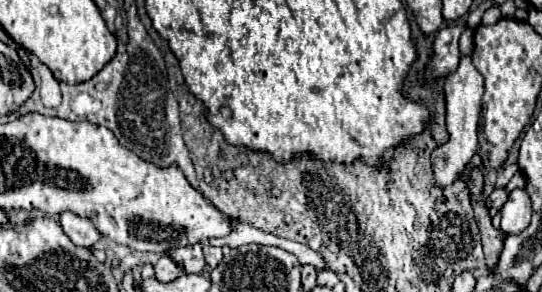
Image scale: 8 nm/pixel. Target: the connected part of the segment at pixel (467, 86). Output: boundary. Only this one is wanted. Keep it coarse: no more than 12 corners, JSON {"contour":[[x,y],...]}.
{"contour":[[469,56],[445,78],[449,140],[431,152],[437,188],[477,152],[483,80]]}

